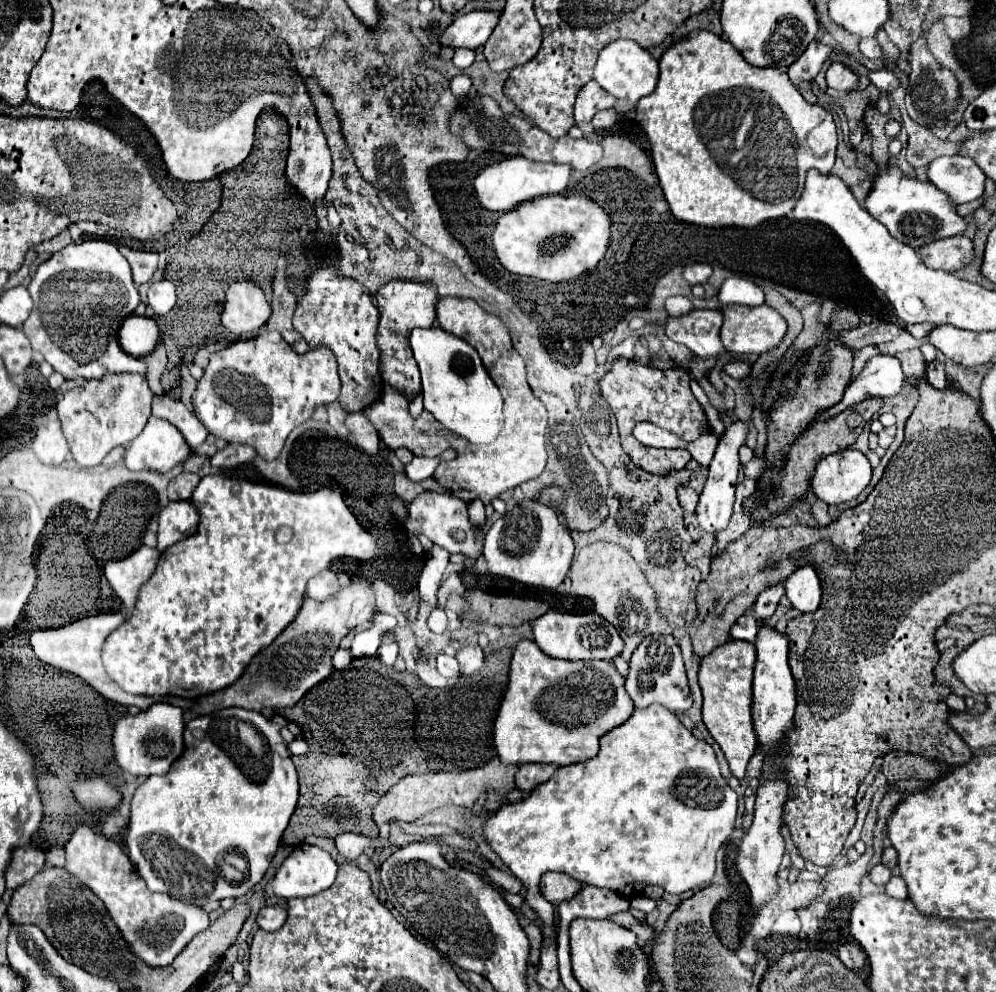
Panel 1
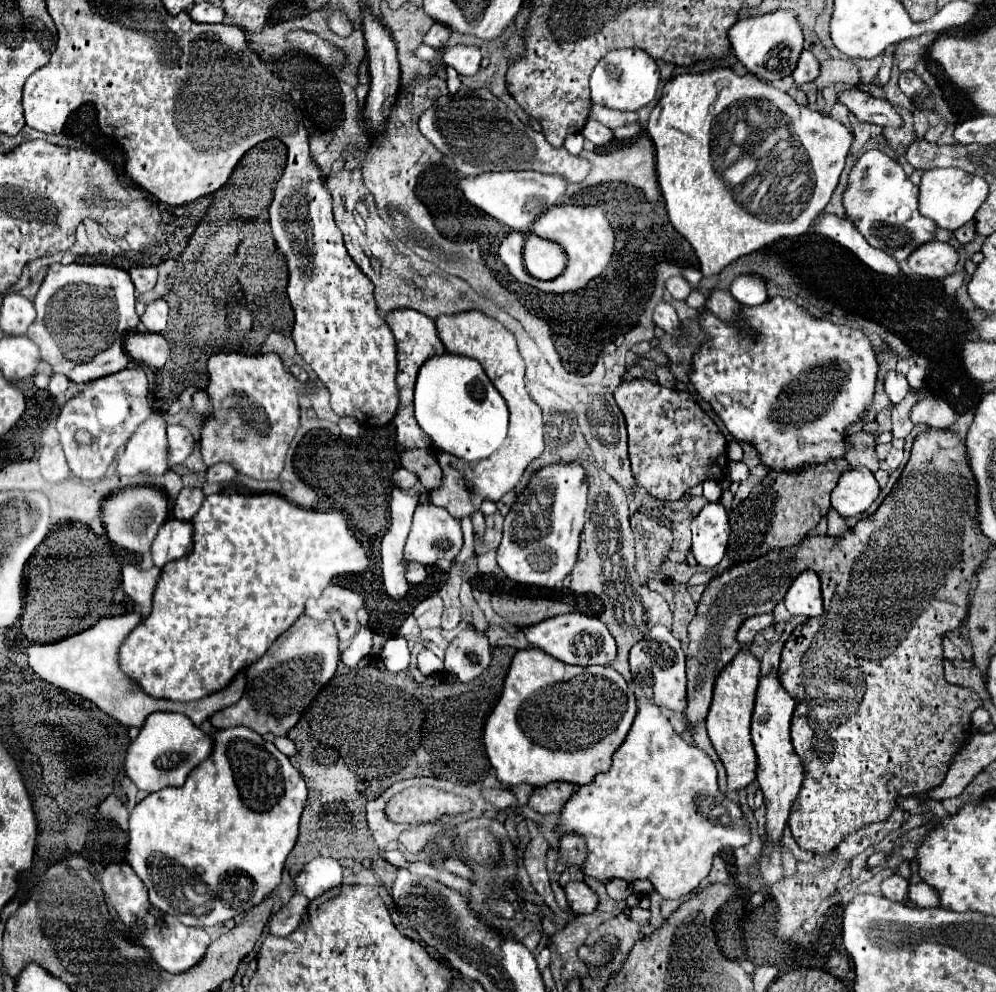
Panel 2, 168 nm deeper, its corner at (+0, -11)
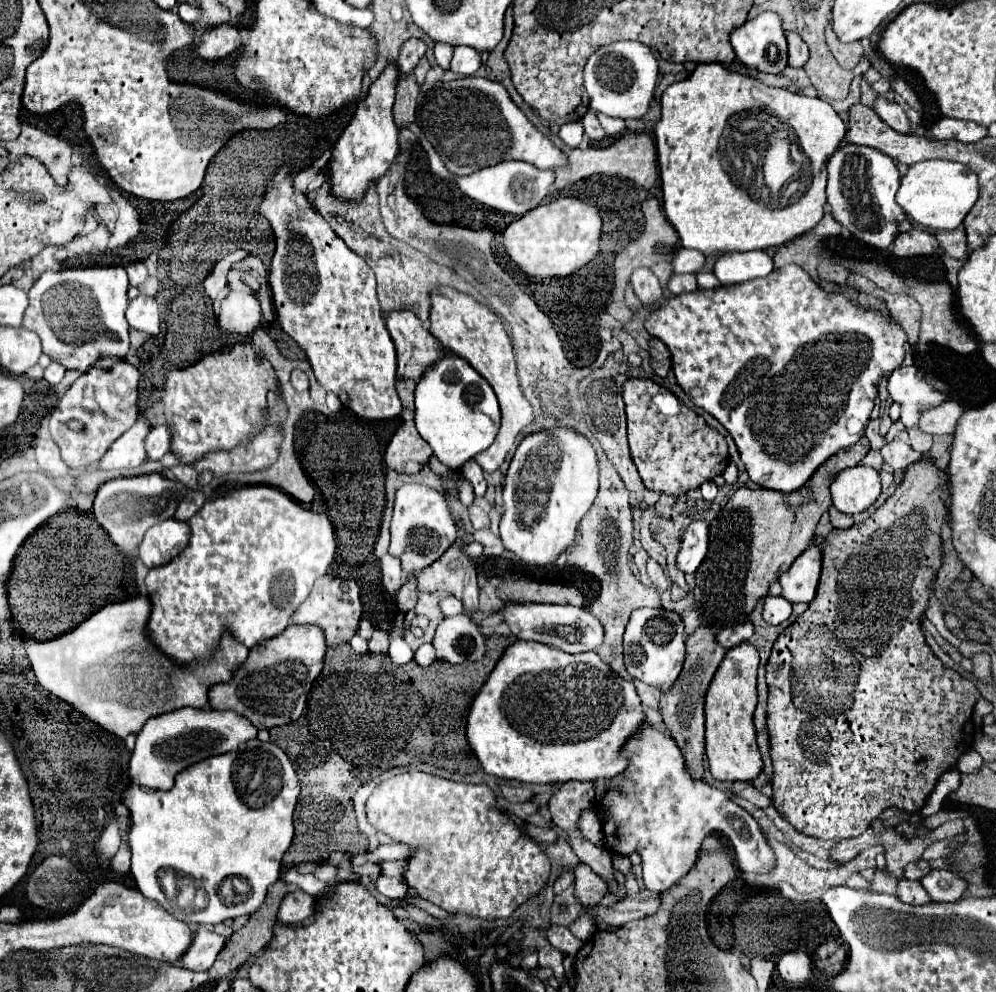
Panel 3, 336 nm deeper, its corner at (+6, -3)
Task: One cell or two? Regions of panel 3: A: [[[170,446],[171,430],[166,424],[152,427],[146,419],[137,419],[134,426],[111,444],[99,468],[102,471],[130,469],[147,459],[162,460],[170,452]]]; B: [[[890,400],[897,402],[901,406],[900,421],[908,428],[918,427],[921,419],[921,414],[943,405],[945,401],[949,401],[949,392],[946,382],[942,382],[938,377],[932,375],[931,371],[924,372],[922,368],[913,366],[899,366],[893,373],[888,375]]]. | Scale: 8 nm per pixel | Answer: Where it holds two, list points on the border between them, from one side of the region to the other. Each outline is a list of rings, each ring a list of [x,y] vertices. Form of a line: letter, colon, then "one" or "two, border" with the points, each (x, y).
A: two, border (152, 427), (143, 440), (147, 458)
B: one

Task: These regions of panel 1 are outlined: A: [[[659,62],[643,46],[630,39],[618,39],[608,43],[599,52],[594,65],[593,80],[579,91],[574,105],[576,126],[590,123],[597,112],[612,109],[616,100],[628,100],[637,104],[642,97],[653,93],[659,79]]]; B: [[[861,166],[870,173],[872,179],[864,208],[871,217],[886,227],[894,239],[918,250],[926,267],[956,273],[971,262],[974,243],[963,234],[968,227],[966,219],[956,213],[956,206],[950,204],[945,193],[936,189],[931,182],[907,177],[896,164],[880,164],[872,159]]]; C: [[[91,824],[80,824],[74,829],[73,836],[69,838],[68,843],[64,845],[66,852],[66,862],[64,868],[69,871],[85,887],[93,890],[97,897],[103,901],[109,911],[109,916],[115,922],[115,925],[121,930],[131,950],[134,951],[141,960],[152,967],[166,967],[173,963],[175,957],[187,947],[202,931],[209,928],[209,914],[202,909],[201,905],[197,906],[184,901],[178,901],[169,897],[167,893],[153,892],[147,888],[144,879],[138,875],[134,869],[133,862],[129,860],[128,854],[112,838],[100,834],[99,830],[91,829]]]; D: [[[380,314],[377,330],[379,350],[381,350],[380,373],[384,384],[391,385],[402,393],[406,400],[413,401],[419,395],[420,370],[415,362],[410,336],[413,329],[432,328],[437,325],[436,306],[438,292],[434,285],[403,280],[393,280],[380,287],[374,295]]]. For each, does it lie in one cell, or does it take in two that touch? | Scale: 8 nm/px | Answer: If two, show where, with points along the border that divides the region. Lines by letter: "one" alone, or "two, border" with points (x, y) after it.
A: two, border (593, 80), (605, 90), (616, 99)
B: two, border (962, 234), (938, 238), (922, 244), (917, 249)
C: one
D: one

